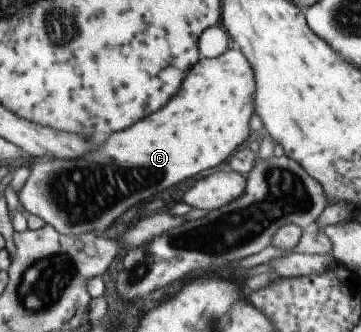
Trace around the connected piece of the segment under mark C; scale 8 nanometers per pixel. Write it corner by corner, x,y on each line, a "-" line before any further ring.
228,48
216,58
200,58
187,72
179,92
163,108
135,122
131,128
111,134
107,142
91,154
77,160
45,158
45,162
29,166
29,176
17,195
18,204
28,215
43,220
59,235
82,236
83,232
101,232
129,206
223,162
249,135
249,116
253,114
251,92
251,66
238,49

